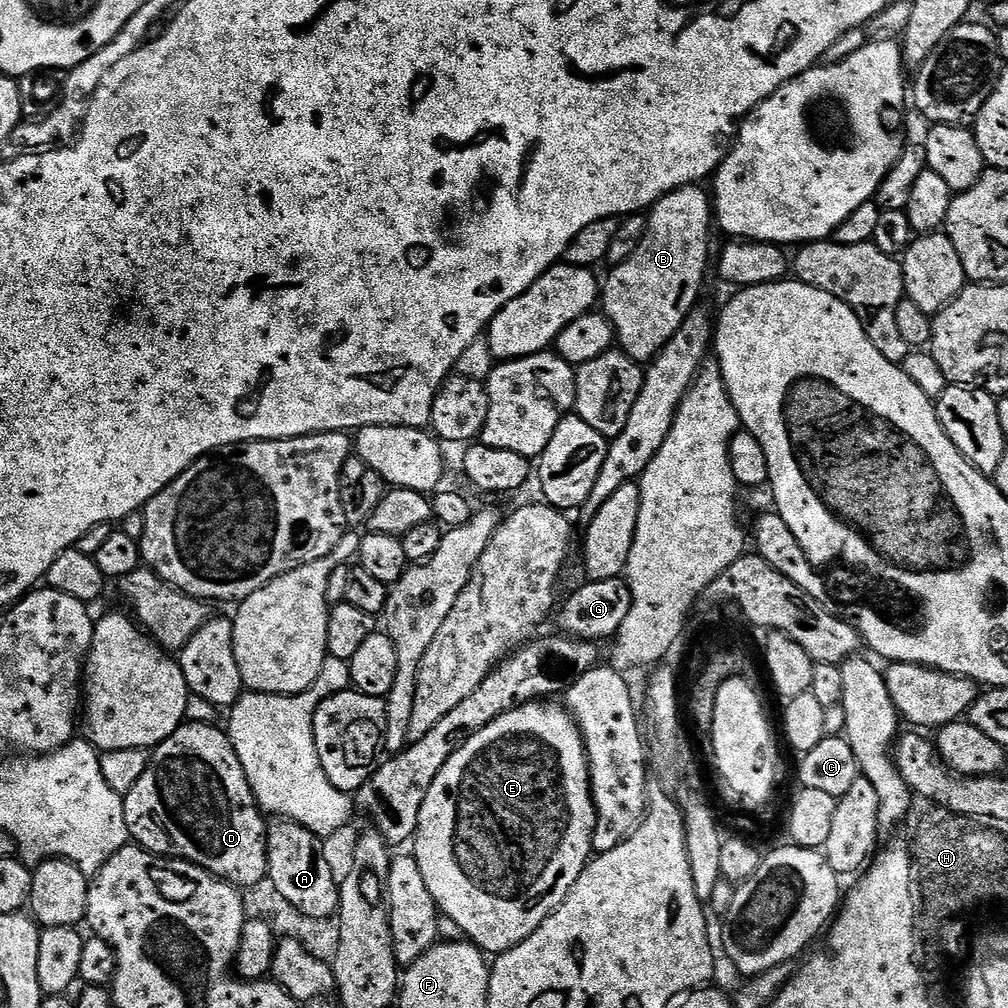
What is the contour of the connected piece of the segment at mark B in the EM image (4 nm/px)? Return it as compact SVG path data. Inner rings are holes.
M688 184L685 188L674 190L670 194L666 194L657 204L652 205L646 216L646 227L644 237L640 239L640 245L634 250L634 254L630 254L630 258L626 258L621 264L615 265L611 269L612 273L608 276L608 281L602 284L602 311L607 316L608 321L612 324L615 343L618 345L619 351L625 352L629 358L637 362L648 362L657 357L666 346L674 334L682 326L682 322L692 310L697 307L696 299L700 296L700 287L704 284L704 271L708 268L708 224L714 220L714 205L707 191L703 192L703 187L695 184Z

